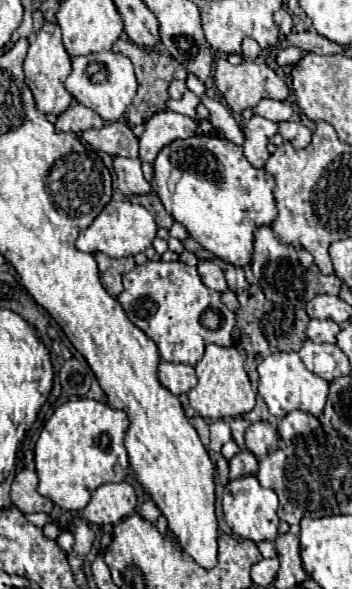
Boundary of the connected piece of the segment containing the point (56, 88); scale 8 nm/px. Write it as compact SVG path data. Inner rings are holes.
M44 24L42 30L38 32L36 40L30 44L26 60L24 60L24 74L26 74L26 84L30 86L36 106L42 114L62 114L70 102L72 96L64 88L64 80L70 74L70 56L62 44L62 30L58 24Z

